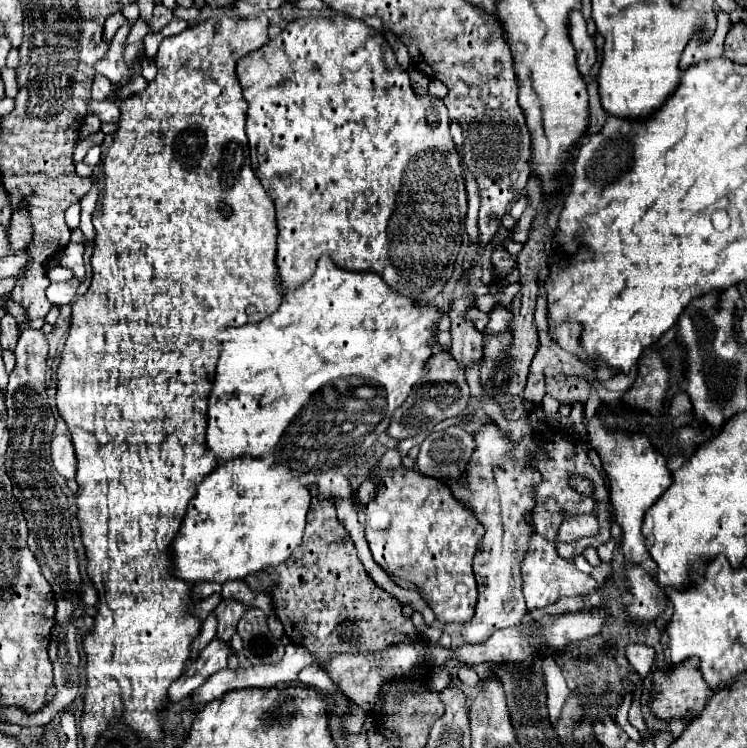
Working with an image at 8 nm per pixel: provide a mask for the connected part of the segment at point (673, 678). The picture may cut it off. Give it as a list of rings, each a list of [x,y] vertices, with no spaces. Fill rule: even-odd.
[[[686,659],[684,665],[674,667],[668,673],[654,673],[656,693],[652,711],[658,719],[668,721],[672,717],[684,717],[686,711],[702,711],[706,697],[712,693],[696,669],[696,659]]]

